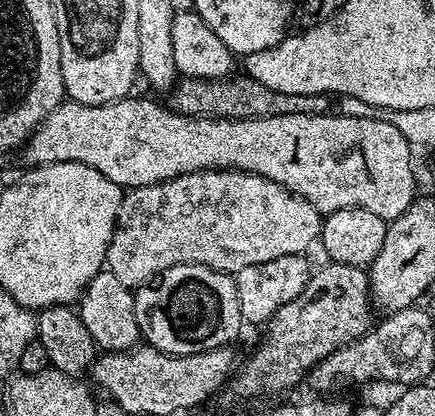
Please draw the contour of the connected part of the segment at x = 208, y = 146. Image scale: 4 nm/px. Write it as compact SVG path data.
M128 95L120 101L104 105L82 105L70 99L64 100L35 129L21 156L31 167L58 161L85 163L127 191L156 185L186 173L221 169L234 169L236 173L256 173L305 199L320 215L357 207L373 211L373 215L388 223L396 221L417 200L415 169L411 166L413 147L405 135L397 131L397 127L384 121L353 119L331 111L249 119L187 117L183 113L176 113L166 104L158 105L155 101L135 96Z

